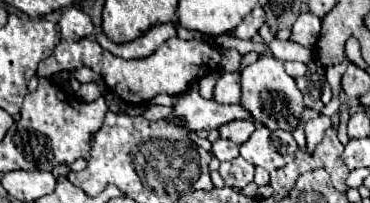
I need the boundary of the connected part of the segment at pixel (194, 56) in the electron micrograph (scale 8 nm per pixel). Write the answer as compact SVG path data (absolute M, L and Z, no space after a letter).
M91 36L83 38L81 42L65 42L61 40L53 54L45 58L39 68L37 76L51 78L55 72L69 70L75 72L79 70L79 64L91 68L93 72L101 74L105 84L113 94L117 94L123 102L127 104L137 104L137 106L147 106L157 94L169 94L169 96L179 96L191 88L193 82L199 82L203 76L213 74L219 70L221 62L221 52L205 42L205 40L181 40L181 38L169 38L155 54L141 58L141 60L125 60L119 56L113 56L109 50L101 48L99 42Z

